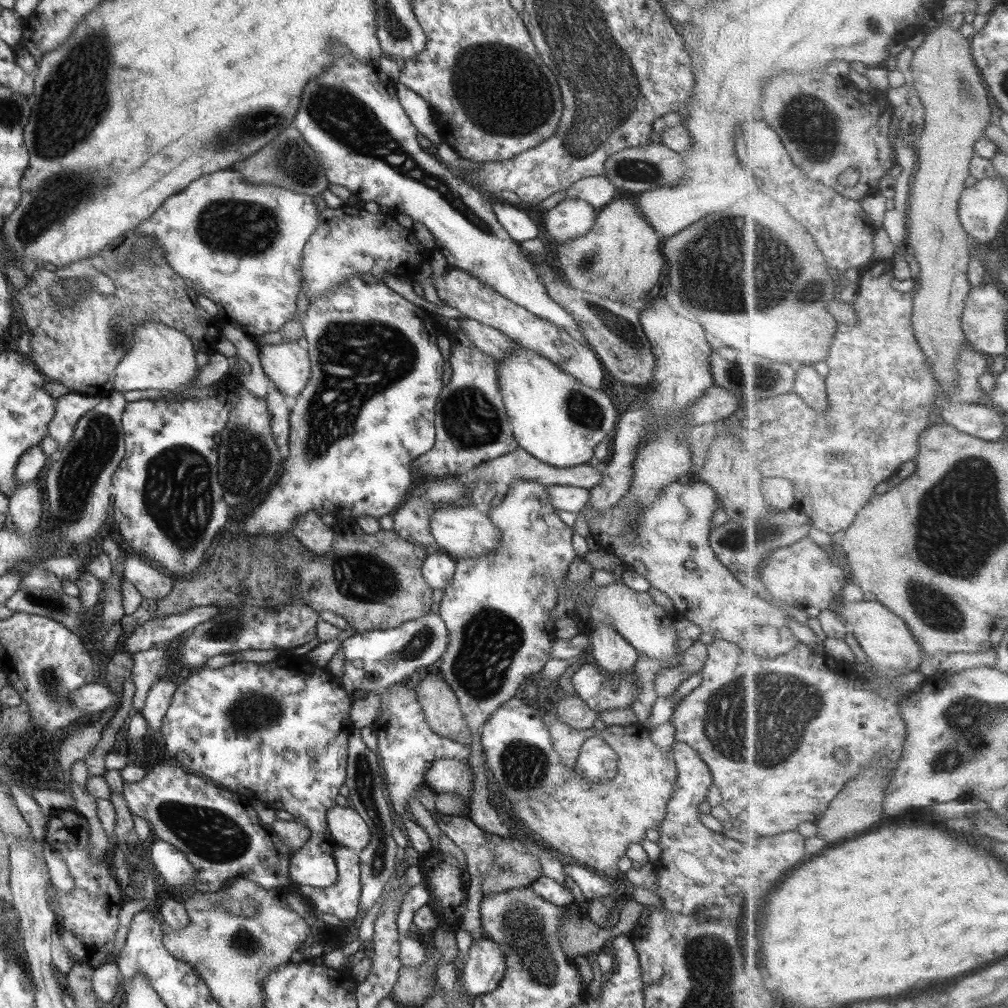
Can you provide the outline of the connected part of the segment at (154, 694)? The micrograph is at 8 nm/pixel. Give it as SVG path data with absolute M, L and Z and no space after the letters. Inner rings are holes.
M170 673L161 677L160 680L148 692L141 713L148 724L150 733L160 732L162 722L165 720L165 715L177 690L176 685L170 680Z

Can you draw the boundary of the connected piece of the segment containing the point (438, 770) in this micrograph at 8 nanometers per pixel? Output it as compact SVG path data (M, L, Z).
M440 758L434 760L426 771L425 784L436 793L454 794L470 804L474 776L466 761Z

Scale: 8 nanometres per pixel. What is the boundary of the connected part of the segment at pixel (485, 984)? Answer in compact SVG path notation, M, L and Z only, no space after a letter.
M486 936L472 942L463 965L459 968L459 981L472 999L483 993L494 992L506 972L506 954L492 938Z

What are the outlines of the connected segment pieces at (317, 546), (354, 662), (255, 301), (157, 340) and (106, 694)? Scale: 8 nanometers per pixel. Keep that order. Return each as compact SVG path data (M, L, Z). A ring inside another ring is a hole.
M306 511L296 518L292 534L318 556L330 552L334 543L332 526L326 524L316 511Z
M431 612L399 624L396 628L358 632L342 642L344 674L336 678L353 700L365 698L374 690L386 690L404 682L412 674L418 675L430 669L434 663L442 663L446 646L448 627L440 615Z
M230 168L210 174L203 174L192 184L188 184L182 192L170 196L170 199L162 204L161 208L148 220L154 224L154 237L157 238L160 248L164 250L169 266L188 284L196 294L205 296L216 303L221 310L221 319L231 325L242 328L255 342L268 333L277 332L288 320L296 317L296 298L303 284L303 252L310 236L317 230L319 218L320 200L310 195L298 194L290 189L274 186L274 184L250 184L244 180L244 176L236 169Z
M144 322L134 327L132 347L120 359L114 375L114 391L158 390L166 394L182 391L194 383L199 367L196 363L196 350L188 336L178 329L162 323Z
M93 683L75 691L69 699L79 710L87 712L88 716L98 716L101 712L114 706L122 697L122 686L113 692L106 684Z

